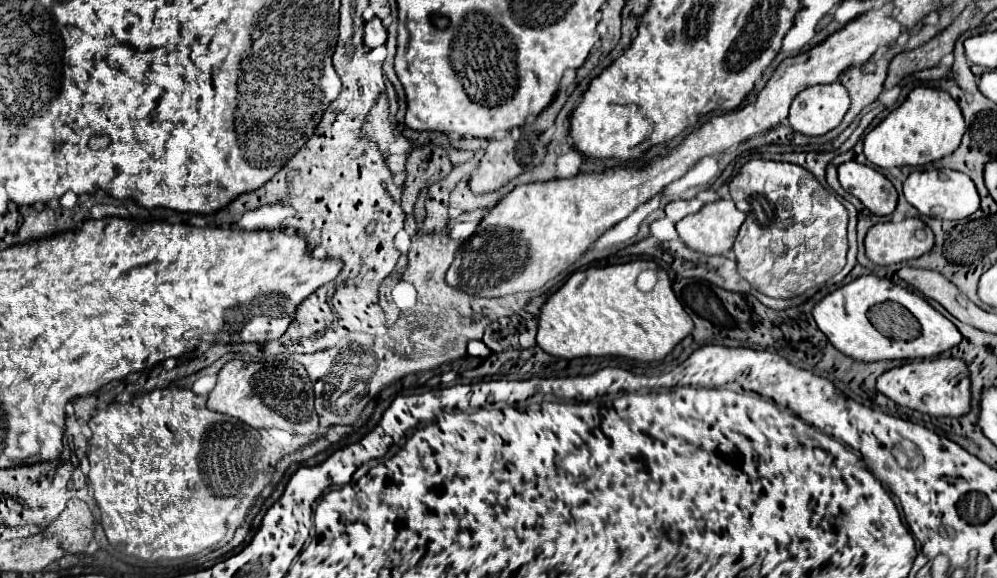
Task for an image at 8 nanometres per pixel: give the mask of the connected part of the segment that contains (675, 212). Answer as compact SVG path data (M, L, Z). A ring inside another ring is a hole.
M692 198L692 200L674 200L674 202L668 202L666 204L666 216L672 220L672 222L678 222L682 220L684 216L688 214L694 214L702 208L704 204L698 200L698 198Z

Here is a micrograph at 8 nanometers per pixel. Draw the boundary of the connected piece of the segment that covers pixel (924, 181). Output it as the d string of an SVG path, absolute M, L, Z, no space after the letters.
M948 168L914 170L904 182L904 196L922 216L934 216L934 218L942 218L942 220L966 218L966 216L974 214L980 206L980 196L976 192L972 178L958 170L948 170Z

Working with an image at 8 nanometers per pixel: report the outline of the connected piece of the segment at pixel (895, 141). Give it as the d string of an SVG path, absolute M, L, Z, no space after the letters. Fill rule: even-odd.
M918 86L908 98L894 108L876 128L864 138L864 154L868 162L880 168L902 168L902 166L924 166L940 160L954 152L966 132L966 124L956 100L938 88Z

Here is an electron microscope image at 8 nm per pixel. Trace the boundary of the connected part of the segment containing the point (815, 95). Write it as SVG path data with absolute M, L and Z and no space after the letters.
M842 82L818 84L800 92L790 106L790 126L808 136L822 136L836 128L850 108L850 96Z

